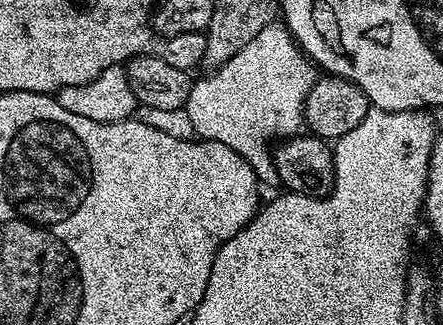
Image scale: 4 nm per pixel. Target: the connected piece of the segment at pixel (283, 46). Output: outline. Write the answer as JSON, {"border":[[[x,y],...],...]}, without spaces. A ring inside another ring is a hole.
{"border":[[[274,20],[265,25],[259,36],[254,36],[248,44],[243,44],[243,48],[239,48],[239,52],[235,52],[235,56],[231,56],[227,64],[216,67],[210,74],[213,74],[210,78],[198,77],[194,81],[189,99],[183,107],[187,116],[191,116],[194,135],[207,142],[227,144],[227,148],[239,152],[243,160],[251,164],[262,187],[277,186],[279,181],[276,164],[269,141],[272,138],[275,138],[274,140],[292,138],[302,129],[305,97],[307,92],[311,92],[313,83],[319,77],[318,67],[314,66],[313,61],[301,51],[293,39],[292,32],[280,21]]]}

